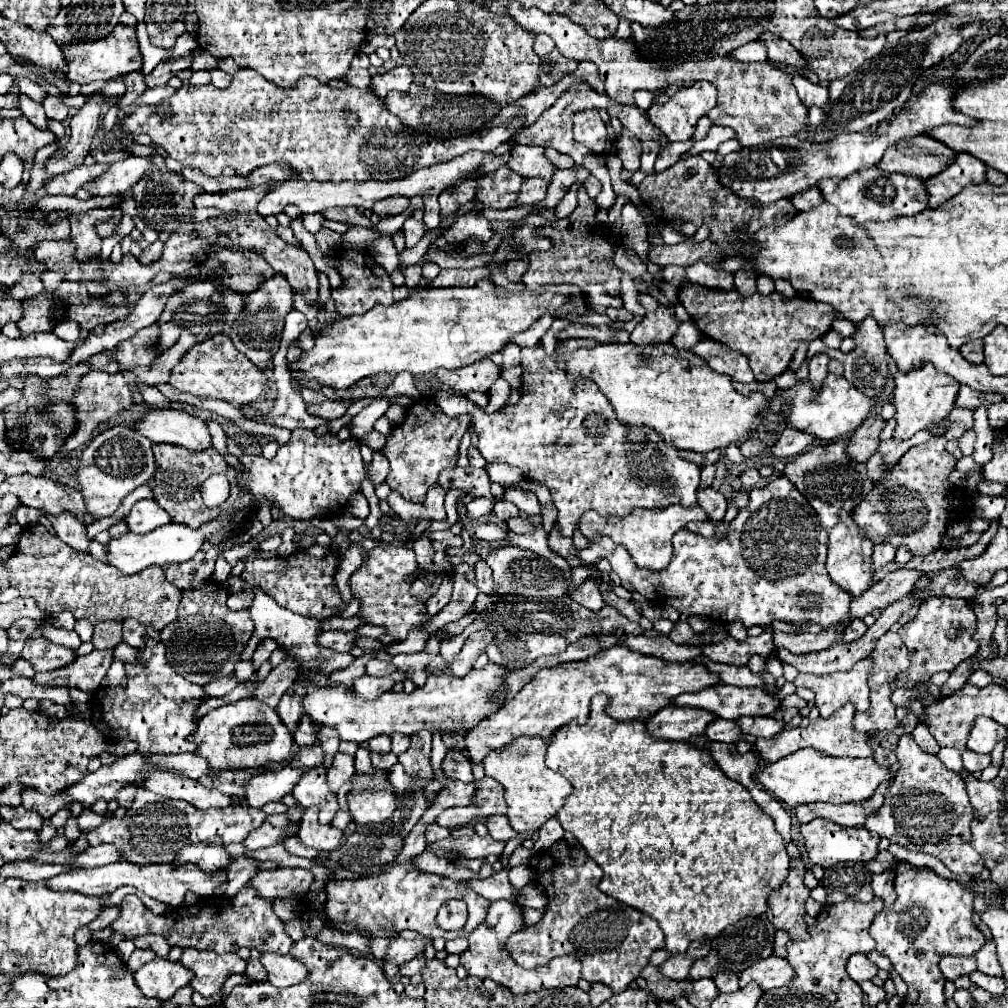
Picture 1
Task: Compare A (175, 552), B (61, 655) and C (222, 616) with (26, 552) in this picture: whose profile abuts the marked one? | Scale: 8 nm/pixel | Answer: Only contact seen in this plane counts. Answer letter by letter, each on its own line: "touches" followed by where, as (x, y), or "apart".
A: touches (135, 572)
B: apart
C: touches (177, 611)

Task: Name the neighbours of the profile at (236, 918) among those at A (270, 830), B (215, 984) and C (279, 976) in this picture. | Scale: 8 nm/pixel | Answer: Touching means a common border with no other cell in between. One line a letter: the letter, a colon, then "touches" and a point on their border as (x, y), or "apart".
A: apart
B: touches (210, 950)
C: touches (275, 952)

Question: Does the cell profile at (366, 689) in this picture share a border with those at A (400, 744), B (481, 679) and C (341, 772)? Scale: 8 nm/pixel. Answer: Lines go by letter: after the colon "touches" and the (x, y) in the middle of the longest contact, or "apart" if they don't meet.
A: apart
B: touches (366, 698)
C: apart

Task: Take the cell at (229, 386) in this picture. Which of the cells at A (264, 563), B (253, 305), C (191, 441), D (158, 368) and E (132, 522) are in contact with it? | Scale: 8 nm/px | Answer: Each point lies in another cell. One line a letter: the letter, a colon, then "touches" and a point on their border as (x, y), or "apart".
A: apart
B: touches (242, 352)
C: apart
D: touches (185, 354)
E: apart

